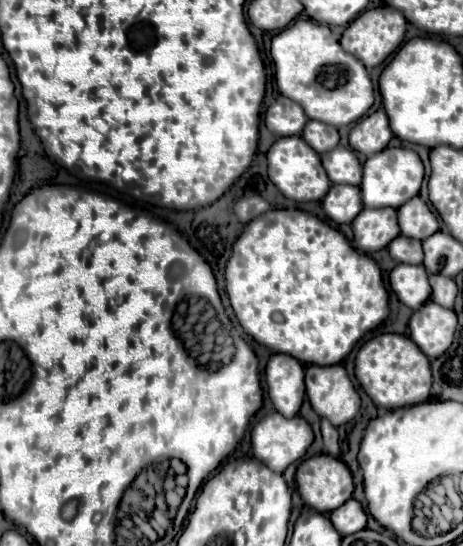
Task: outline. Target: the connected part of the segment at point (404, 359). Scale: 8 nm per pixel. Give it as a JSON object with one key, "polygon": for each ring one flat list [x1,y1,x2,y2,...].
{"polygon":[[398,333,376,335,360,347,356,355,356,379,360,381,362,389,370,395,370,399,384,409,422,403,430,397,432,387,428,357,422,355,422,351,418,351,418,345,410,337]]}

